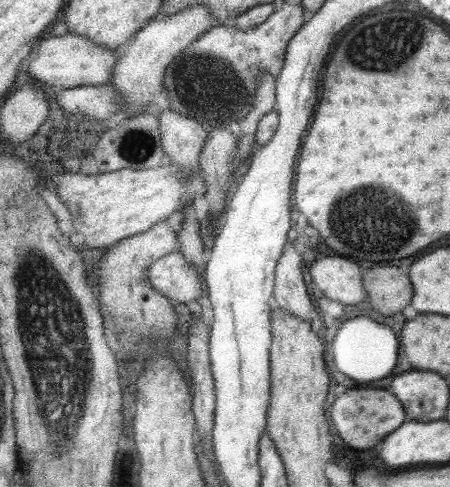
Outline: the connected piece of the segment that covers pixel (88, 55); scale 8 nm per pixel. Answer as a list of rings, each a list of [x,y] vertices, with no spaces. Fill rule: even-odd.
[[[66,34],[41,38],[27,62],[27,74],[39,82],[45,82],[51,88],[71,88],[75,86],[97,86],[109,82],[111,68],[117,60],[116,50],[101,44],[90,42],[83,36]]]

